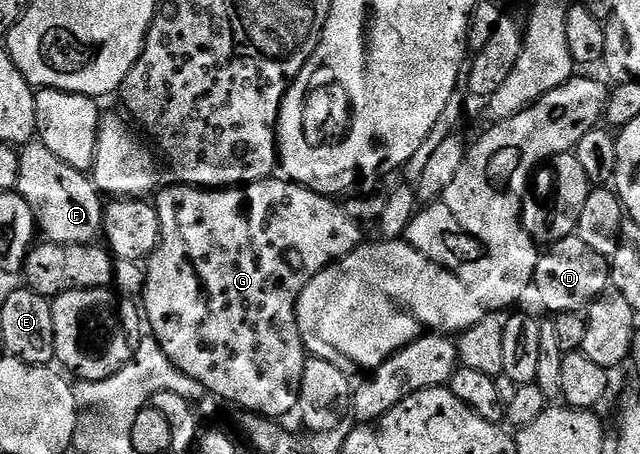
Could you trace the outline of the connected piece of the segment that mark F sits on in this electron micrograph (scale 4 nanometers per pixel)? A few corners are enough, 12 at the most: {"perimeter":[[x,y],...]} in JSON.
{"perimeter":[[32,141],[17,193],[46,242],[91,245],[104,200],[84,172]]}

